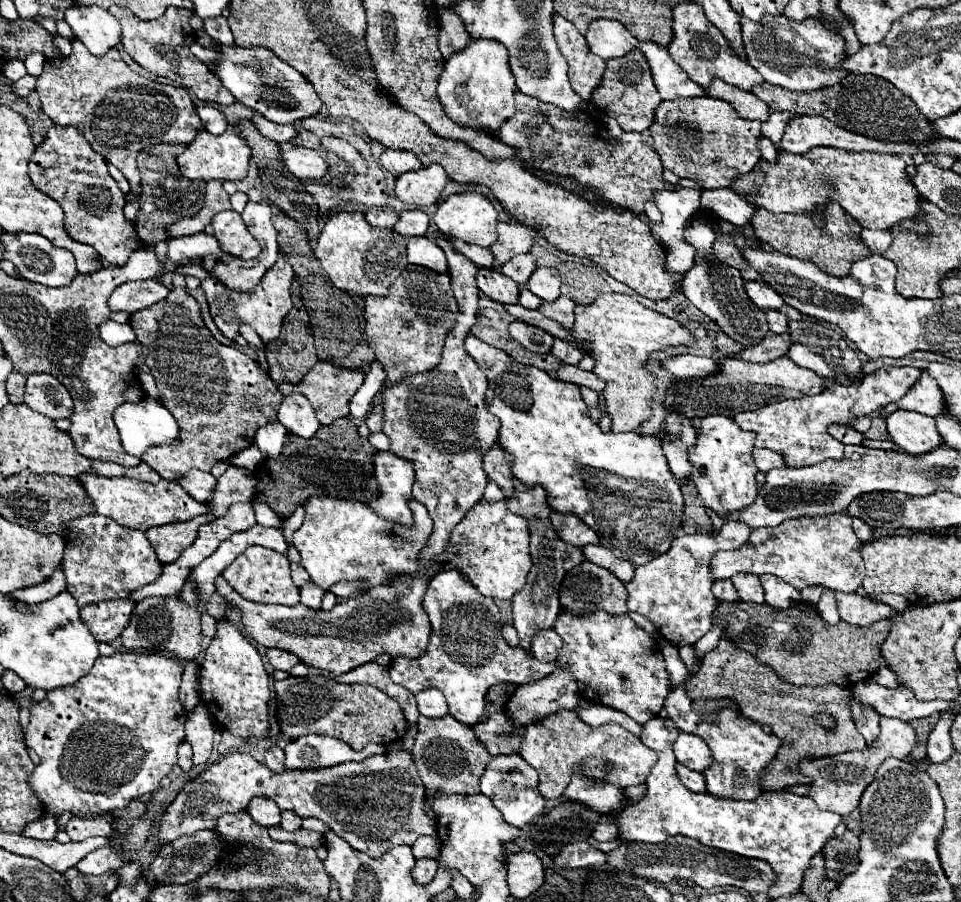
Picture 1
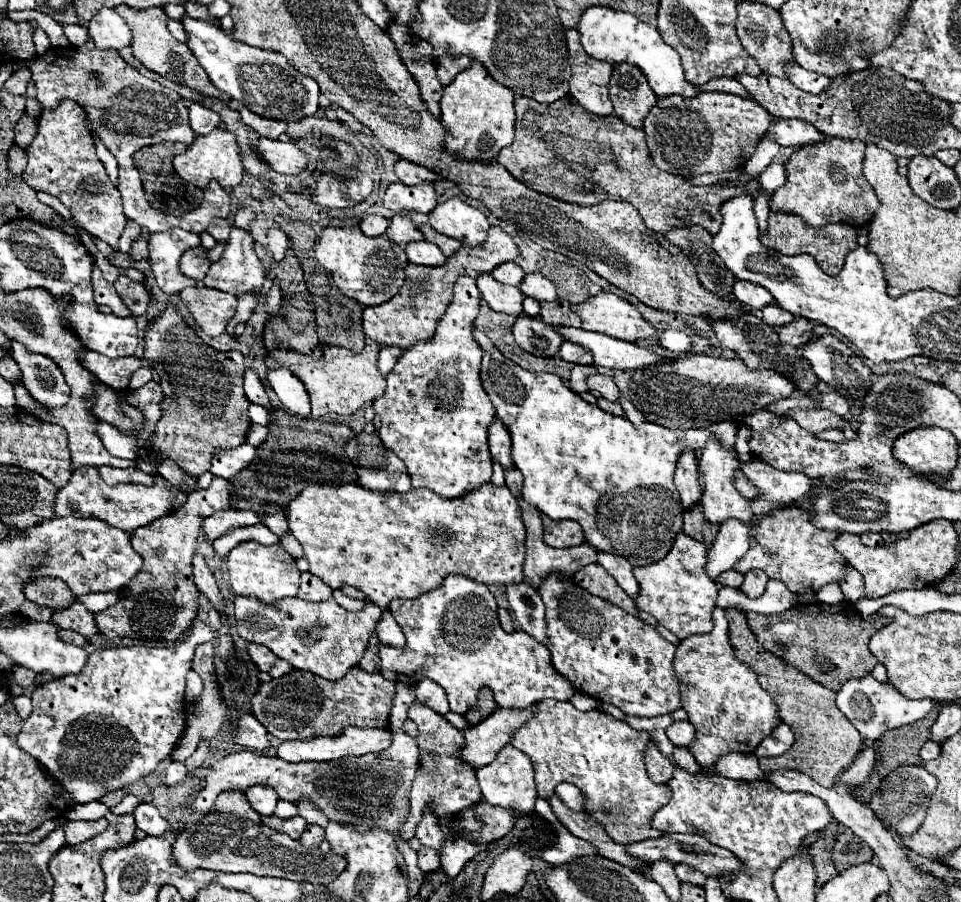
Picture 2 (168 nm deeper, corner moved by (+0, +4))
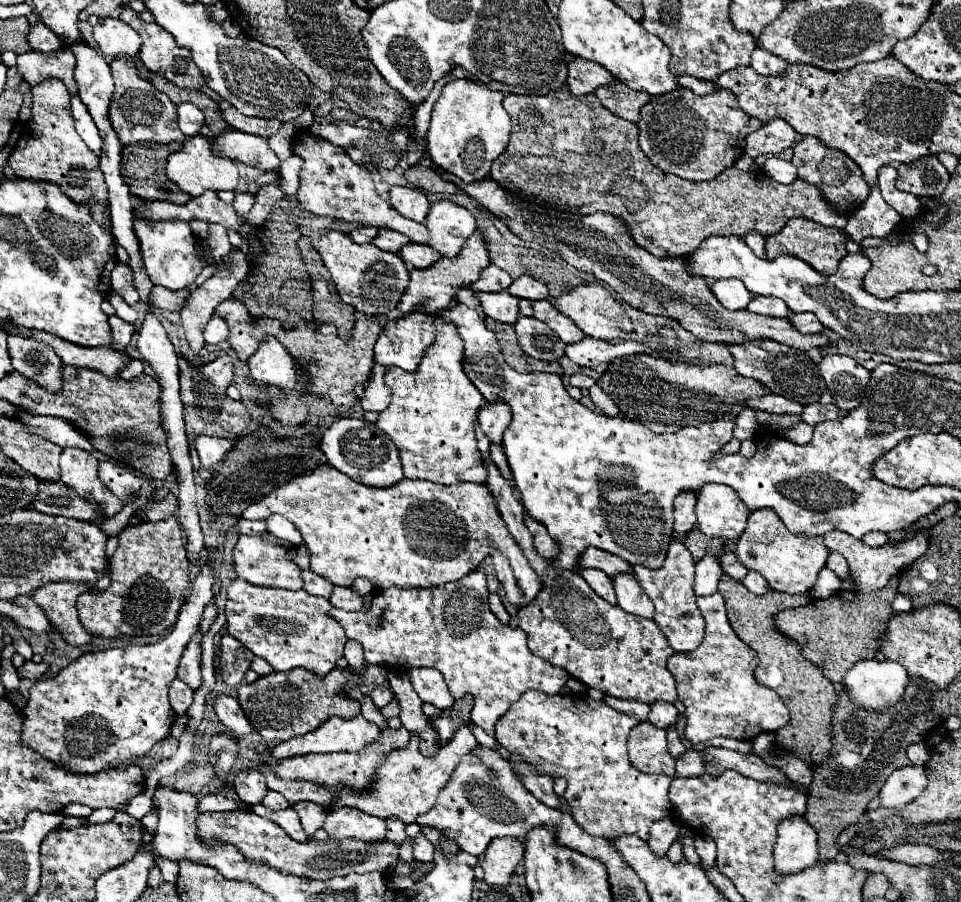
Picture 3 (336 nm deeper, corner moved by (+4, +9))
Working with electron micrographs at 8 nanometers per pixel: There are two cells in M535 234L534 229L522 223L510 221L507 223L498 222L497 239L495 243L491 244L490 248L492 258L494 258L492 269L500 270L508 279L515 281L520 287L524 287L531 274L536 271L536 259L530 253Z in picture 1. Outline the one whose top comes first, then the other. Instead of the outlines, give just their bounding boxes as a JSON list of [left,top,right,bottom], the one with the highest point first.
[[490,222,535,270],[500,252,536,287]]

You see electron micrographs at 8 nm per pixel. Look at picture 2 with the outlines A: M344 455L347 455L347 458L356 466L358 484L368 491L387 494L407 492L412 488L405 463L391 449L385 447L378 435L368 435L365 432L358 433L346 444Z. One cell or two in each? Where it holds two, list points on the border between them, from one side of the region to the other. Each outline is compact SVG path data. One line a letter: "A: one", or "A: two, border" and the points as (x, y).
A: one

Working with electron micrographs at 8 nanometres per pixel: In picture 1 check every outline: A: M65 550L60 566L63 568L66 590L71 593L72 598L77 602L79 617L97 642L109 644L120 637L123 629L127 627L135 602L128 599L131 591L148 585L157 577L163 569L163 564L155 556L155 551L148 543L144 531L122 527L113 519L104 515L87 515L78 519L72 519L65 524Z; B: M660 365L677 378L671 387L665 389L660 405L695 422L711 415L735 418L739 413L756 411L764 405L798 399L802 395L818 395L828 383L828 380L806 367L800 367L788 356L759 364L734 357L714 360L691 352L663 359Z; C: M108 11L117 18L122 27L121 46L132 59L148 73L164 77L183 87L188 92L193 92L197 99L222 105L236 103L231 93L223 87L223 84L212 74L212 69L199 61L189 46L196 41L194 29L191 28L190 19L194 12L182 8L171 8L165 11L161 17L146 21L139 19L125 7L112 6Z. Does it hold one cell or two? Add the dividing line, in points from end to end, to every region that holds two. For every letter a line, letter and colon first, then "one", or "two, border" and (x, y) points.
A: two, border (127, 598), (108, 599), (87, 604), (80, 608)
B: two, border (716, 360), (715, 369), (711, 374), (703, 377), (677, 378)
C: one

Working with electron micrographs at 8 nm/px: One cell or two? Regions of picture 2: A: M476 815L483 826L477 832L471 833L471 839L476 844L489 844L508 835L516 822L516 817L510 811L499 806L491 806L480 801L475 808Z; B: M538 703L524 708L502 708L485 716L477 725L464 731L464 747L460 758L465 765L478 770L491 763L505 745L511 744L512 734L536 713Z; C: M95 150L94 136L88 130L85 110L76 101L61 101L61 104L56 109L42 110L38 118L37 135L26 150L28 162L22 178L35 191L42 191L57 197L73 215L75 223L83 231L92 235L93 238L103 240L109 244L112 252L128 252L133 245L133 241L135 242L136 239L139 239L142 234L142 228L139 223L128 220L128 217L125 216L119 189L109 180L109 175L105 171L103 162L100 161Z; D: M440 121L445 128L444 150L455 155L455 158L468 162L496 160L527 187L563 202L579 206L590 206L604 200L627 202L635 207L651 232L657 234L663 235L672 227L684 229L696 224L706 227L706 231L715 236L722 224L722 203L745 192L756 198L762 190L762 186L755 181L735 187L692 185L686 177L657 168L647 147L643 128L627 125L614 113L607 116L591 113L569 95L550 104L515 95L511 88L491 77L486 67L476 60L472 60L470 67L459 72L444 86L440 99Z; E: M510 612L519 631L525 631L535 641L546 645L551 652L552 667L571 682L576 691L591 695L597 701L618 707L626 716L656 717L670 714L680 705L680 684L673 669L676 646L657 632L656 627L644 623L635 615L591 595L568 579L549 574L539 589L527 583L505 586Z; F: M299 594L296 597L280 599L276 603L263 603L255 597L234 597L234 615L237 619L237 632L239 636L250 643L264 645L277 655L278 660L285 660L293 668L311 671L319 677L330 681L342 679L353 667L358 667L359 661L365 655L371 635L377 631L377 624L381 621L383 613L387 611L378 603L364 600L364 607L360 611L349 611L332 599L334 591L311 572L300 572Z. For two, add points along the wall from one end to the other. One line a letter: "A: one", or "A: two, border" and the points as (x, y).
A: one
B: one
C: two, border (127, 219), (118, 240), (118, 248), (120, 250)
D: two, border (515, 95), (513, 98), (515, 113), (513, 139), (496, 155), (496, 159)
E: two, border (538, 589), (537, 591), (545, 609), (546, 646)
F: two, border (297, 596), (310, 601), (331, 598)

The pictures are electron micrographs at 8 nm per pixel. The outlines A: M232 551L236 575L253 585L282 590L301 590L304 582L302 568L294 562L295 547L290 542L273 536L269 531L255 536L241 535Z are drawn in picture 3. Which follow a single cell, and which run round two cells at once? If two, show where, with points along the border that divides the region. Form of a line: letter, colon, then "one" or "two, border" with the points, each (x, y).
A: one

